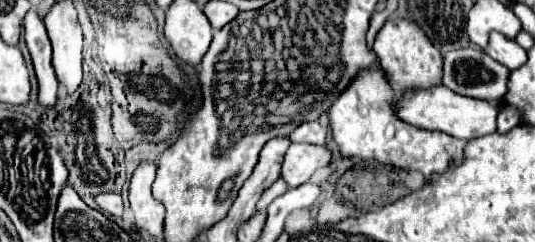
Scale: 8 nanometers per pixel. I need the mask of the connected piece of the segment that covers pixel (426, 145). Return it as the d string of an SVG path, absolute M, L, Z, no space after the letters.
M375 64L369 70L357 72L357 76L349 82L349 86L343 90L343 94L333 102L333 108L329 110L333 138L339 144L341 154L345 158L373 158L381 164L389 164L407 172L417 170L425 176L425 182L431 182L433 174L443 174L463 164L463 148L467 144L465 140L453 138L443 132L429 132L405 124L397 118L397 102L399 96L385 80L383 72L379 70L379 64Z

